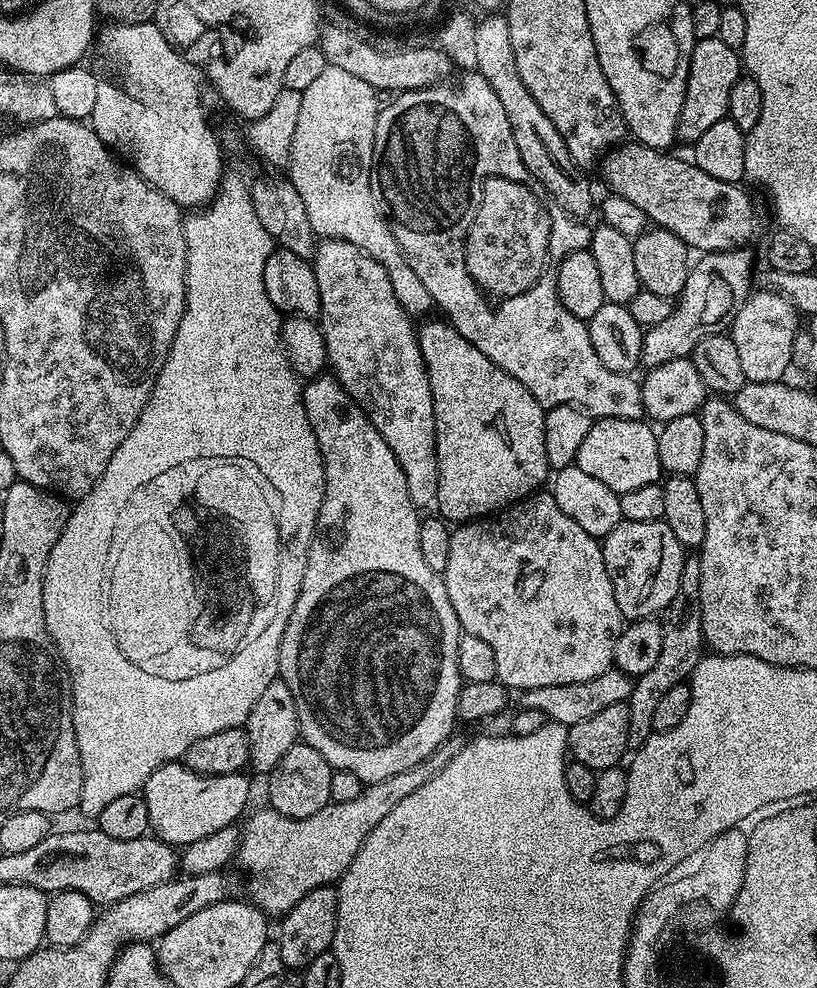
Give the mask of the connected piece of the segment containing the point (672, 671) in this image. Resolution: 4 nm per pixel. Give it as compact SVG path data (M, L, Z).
M688 558L685 559L682 578L678 582L678 594L674 594L674 602L670 602L662 616L662 651L659 652L651 670L646 670L646 674L635 677L632 693L626 702L630 710L629 749L643 749L646 738L650 738L653 733L654 709L657 708L658 701L665 696L666 690L670 690L670 686L678 686L691 677L705 652L700 617L700 561Z

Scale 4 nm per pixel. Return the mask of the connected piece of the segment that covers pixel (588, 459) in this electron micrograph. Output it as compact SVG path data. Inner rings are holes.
M597 419L592 425L590 434L586 434L585 440L582 441L576 455L575 467L586 470L586 474L598 478L598 482L610 486L610 490L614 490L617 494L657 483L661 479L662 469L653 425L643 419Z

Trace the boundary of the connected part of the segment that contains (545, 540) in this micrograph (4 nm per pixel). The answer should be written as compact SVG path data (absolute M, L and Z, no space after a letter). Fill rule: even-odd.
M540 490L526 496L491 517L461 523L452 528L450 538L450 559L446 570L442 573L446 594L450 598L450 606L454 606L454 614L458 614L461 629L474 638L482 638L482 642L494 650L494 666L496 679L509 690L527 690L542 686L566 686L570 682L590 682L590 678L598 678L606 669L613 667L614 642L618 642L620 631L625 626L624 615L618 610L618 602L614 602L614 586L610 582L610 574L606 574L606 562L601 541L597 537L586 534L574 518L562 514L558 510L558 502L554 502L551 491Z

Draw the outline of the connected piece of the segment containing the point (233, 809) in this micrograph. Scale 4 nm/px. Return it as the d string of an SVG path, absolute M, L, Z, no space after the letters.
M183 762L164 764L158 770L154 770L154 774L150 774L150 778L144 784L142 795L146 802L146 810L150 810L150 829L156 839L165 840L173 846L183 846L190 842L198 842L198 838L206 838L206 834L214 834L214 830L222 830L222 826L236 824L245 815L244 807L248 804L246 777L247 775L238 772L199 776L198 773L191 772Z

